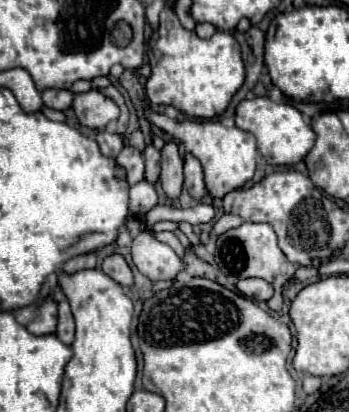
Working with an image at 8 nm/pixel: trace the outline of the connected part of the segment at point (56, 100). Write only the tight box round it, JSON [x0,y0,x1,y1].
[42,89,74,109]

